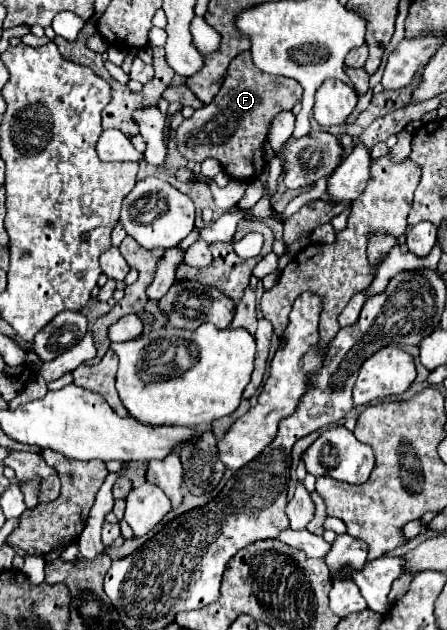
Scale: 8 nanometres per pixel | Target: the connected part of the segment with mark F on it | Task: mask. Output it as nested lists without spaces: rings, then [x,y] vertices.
[[[249,52],[239,54],[227,68],[227,76],[217,92],[217,96],[213,98],[211,104],[195,110],[195,114],[189,120],[183,120],[183,124],[177,130],[169,130],[169,134],[175,136],[177,142],[177,150],[181,152],[181,156],[185,156],[187,160],[193,162],[203,162],[205,158],[217,158],[223,166],[223,170],[237,178],[237,180],[255,180],[263,166],[263,140],[267,138],[271,120],[281,112],[281,110],[291,110],[299,100],[301,100],[303,88],[301,84],[297,84],[297,80],[293,78],[285,78],[285,76],[271,76],[261,72],[253,60],[249,60]]]

